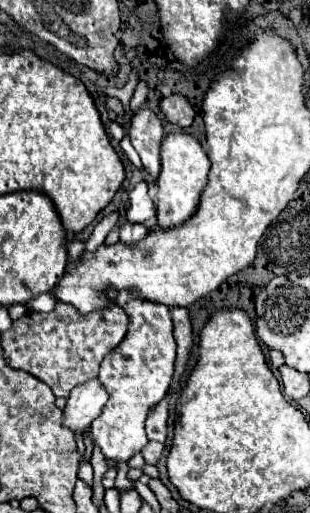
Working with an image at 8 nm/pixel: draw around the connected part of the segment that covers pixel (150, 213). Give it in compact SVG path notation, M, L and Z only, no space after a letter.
M145 181L137 183L129 193L127 201L127 221L129 223L145 223L155 217L155 203L149 195L149 187Z

